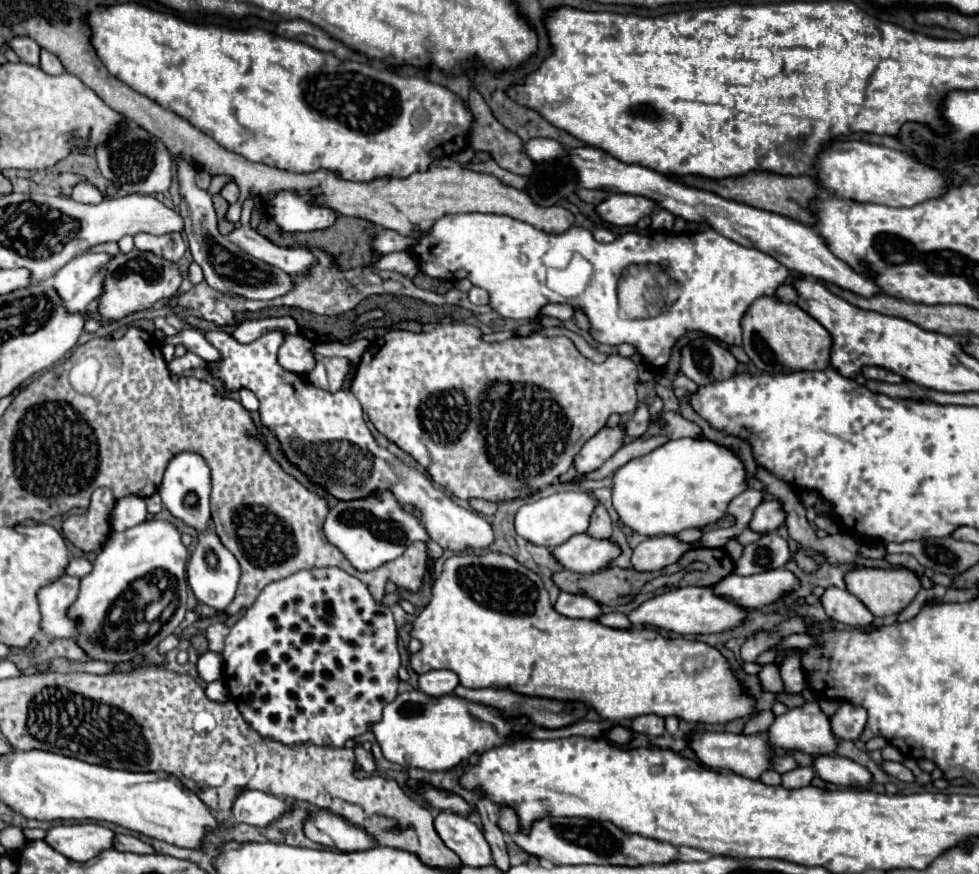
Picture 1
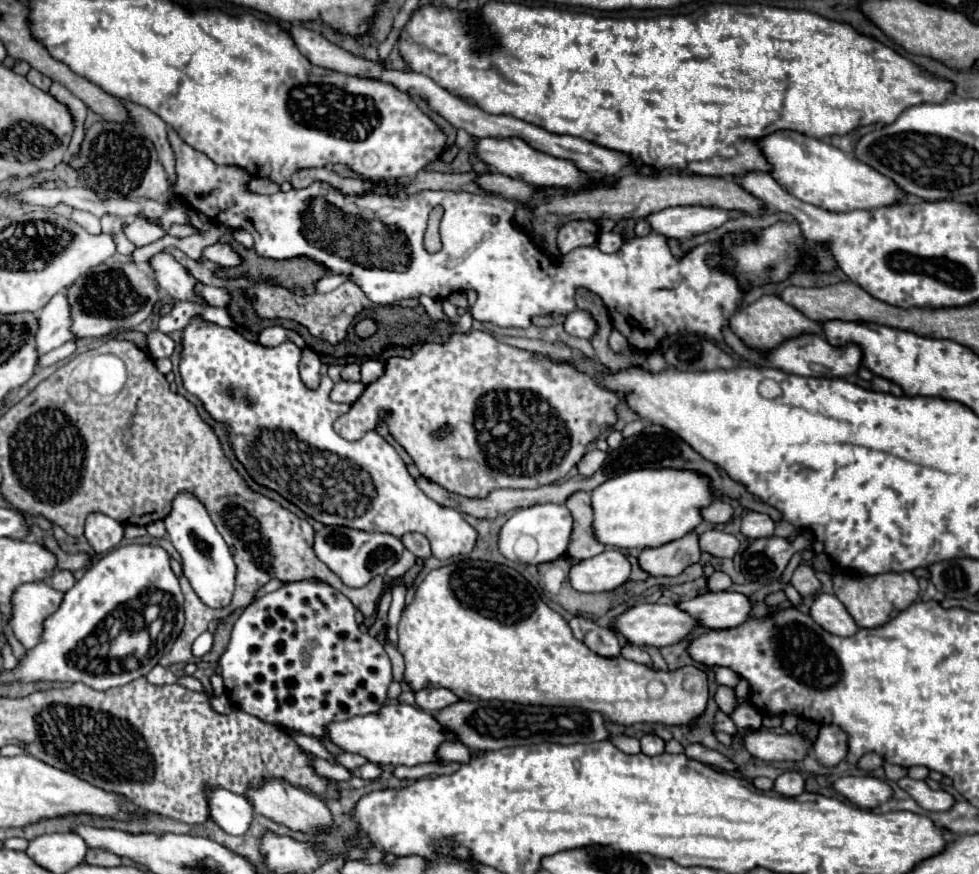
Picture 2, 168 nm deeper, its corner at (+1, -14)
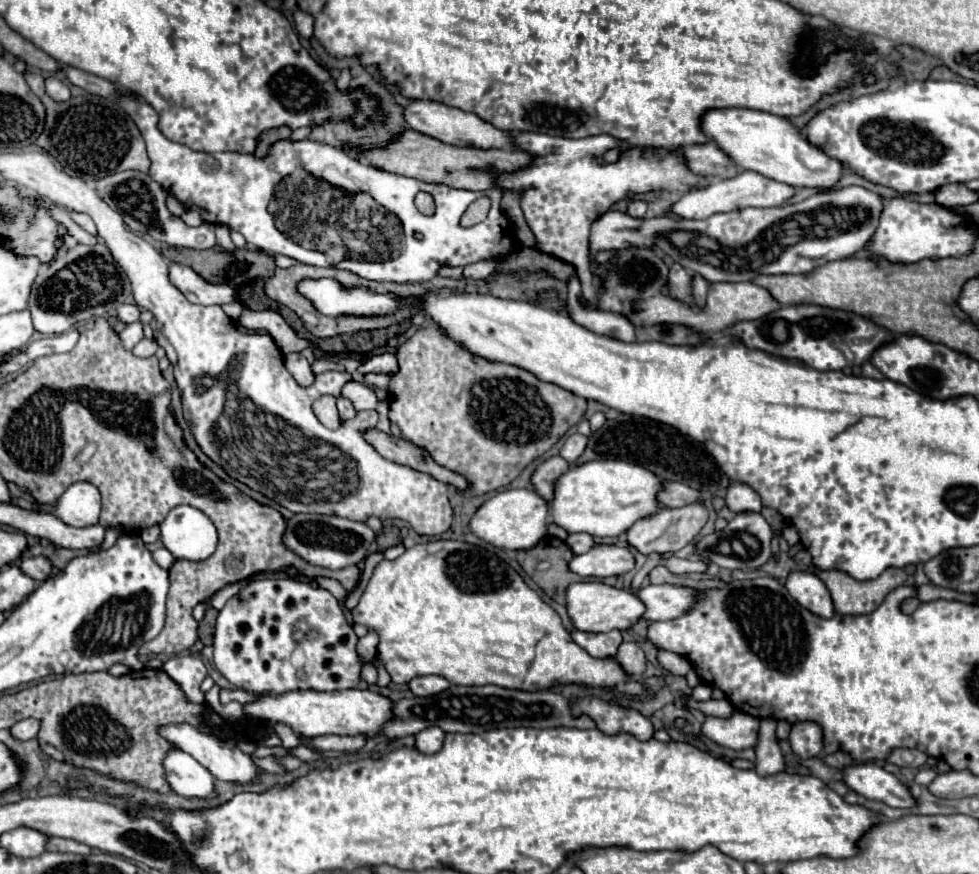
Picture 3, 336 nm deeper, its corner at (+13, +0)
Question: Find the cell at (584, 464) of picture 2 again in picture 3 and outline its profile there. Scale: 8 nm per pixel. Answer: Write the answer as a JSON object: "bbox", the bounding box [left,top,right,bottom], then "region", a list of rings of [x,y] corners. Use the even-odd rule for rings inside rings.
{"bbox":[559,432,587,464],"region":[[[575,432],[575,434],[571,434],[571,436],[565,440],[565,444],[563,444],[563,448],[561,448],[559,454],[561,454],[569,464],[575,464],[577,458],[583,454],[585,448],[587,448],[587,438],[581,436],[579,432]]]}

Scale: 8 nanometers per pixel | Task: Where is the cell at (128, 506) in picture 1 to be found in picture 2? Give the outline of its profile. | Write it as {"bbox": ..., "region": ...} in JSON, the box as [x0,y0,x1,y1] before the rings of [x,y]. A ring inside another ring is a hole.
{"bbox":[85,514,125,554],"region":[[[89,514],[85,524],[85,538],[97,554],[109,552],[125,536],[125,524],[119,524],[115,518],[105,514]]]}

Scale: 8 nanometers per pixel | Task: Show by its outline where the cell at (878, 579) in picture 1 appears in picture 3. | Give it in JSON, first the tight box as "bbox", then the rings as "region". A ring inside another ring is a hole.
{"bbox":[817,568,907,614],"region":[[[887,568],[879,578],[865,582],[839,570],[819,570],[817,574],[831,592],[835,612],[839,614],[871,614],[871,610],[875,610],[885,596],[899,588],[907,578],[901,568]]]}

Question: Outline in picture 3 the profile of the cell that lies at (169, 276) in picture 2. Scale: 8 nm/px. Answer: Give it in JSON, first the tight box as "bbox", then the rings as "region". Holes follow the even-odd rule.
{"bbox":[169,264,237,306],"region":[[[169,264],[171,282],[185,294],[185,298],[193,304],[213,306],[213,304],[227,304],[235,302],[237,294],[227,284],[209,284],[199,274],[195,274],[189,266]]]}

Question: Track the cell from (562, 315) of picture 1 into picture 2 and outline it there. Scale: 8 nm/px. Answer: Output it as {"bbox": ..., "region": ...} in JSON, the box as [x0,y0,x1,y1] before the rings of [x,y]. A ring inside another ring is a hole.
{"bbox":[563,310,595,340],"region":[[[583,310],[571,312],[571,314],[565,318],[563,326],[565,326],[565,332],[567,332],[567,334],[577,336],[577,338],[589,340],[589,338],[595,334],[595,322],[593,322],[593,318],[591,318],[587,312],[583,312]]]}

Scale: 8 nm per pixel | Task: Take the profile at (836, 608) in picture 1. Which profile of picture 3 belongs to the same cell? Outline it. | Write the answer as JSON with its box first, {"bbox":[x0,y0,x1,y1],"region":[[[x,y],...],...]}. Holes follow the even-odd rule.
{"bbox":[785,570,835,618],"region":[[[801,570],[789,572],[785,580],[785,588],[803,608],[811,610],[813,614],[821,618],[831,618],[835,614],[829,590],[825,588],[825,584],[819,580],[817,574],[801,572]]]}

